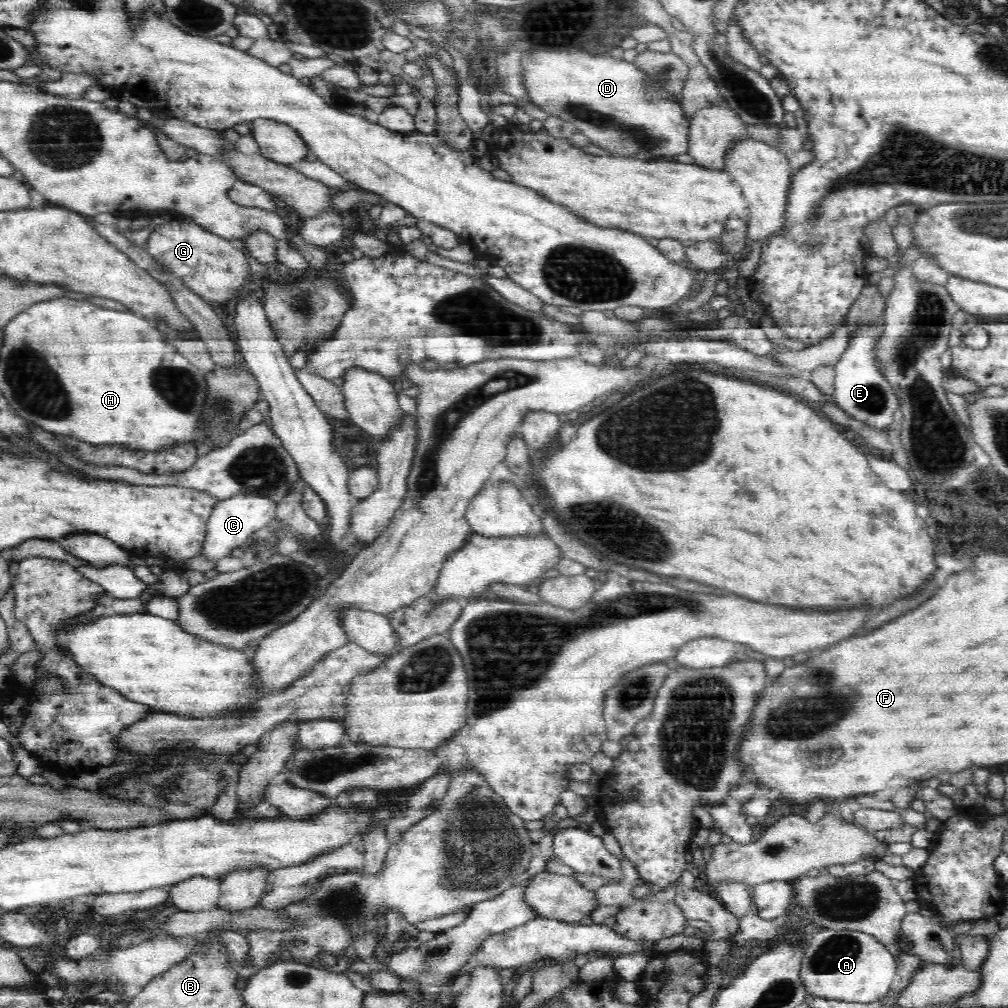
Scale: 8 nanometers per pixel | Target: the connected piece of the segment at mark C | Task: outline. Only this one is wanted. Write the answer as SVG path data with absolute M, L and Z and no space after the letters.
M236 494L228 500L222 500L214 505L206 525L206 544L202 551L202 558L218 561L220 558L231 556L233 550L246 547L254 543L254 533L264 526L268 526L274 520L277 512L277 504L266 496L255 494Z

